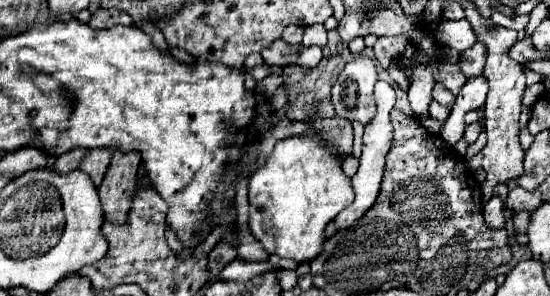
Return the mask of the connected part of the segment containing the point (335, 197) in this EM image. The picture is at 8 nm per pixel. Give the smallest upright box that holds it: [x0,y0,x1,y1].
[248,136,354,264]

